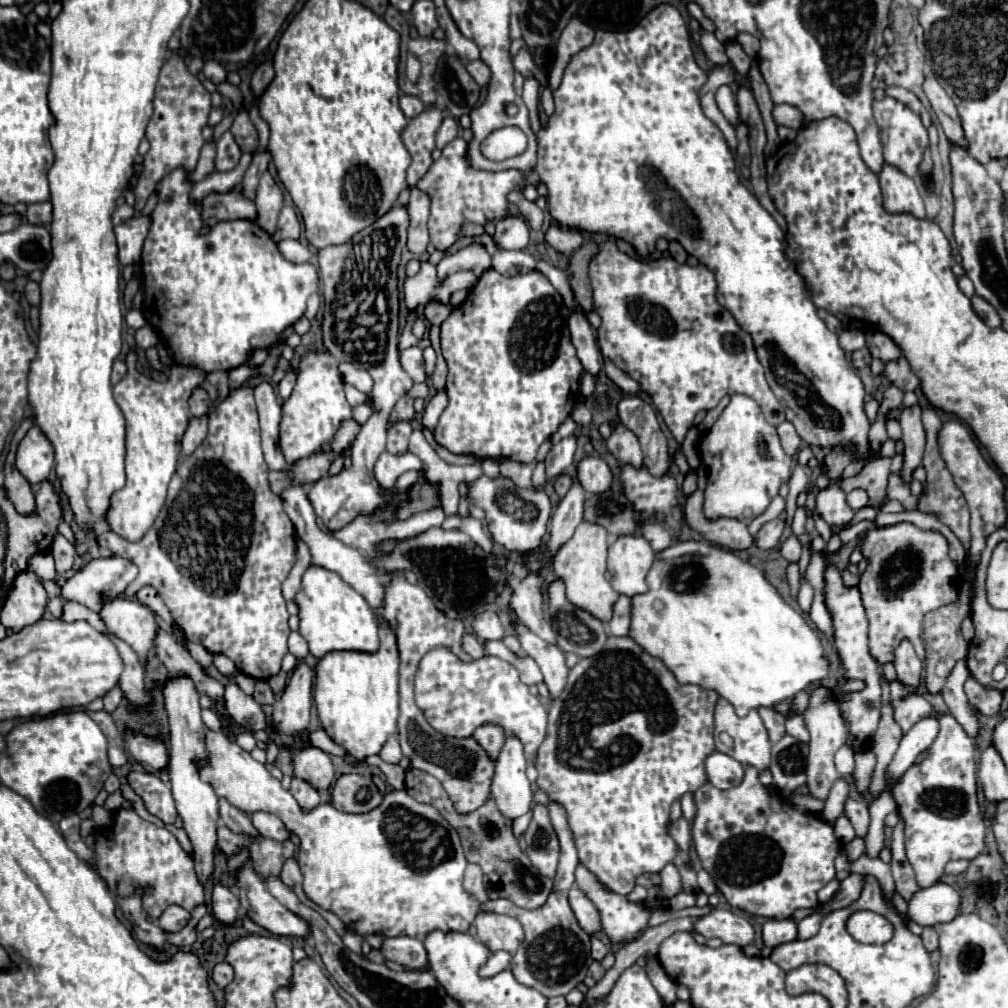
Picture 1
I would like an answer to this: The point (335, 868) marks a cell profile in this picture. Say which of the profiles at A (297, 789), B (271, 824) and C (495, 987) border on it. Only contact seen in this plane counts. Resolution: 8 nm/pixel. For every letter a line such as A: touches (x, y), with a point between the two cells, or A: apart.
A: touches (299, 803)
B: touches (275, 816)
C: touches (445, 931)

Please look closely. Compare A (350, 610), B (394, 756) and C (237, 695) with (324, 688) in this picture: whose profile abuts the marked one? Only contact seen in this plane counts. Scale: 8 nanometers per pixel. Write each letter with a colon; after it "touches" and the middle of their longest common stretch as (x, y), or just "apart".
A: touches (357, 650)
B: touches (385, 743)
C: apart

